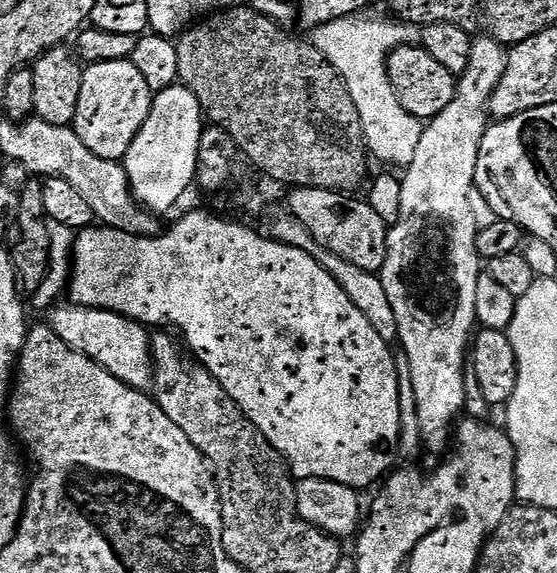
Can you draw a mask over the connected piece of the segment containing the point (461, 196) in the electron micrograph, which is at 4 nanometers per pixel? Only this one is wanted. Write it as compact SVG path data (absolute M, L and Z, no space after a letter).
M474 38L471 45L471 65L457 79L457 96L431 120L422 133L415 149L414 160L407 166L401 179L403 209L399 221L389 228L387 258L379 272L387 301L395 309L395 334L401 338L400 350L411 365L411 381L415 389L415 403L419 409L419 423L423 447L428 451L441 451L450 446L451 432L465 411L464 375L467 352L478 326L475 295L483 260L477 253L478 226L469 196L475 190L473 178L479 157L479 145L490 125L489 98L495 93L499 81L509 64L506 48L496 39Z

